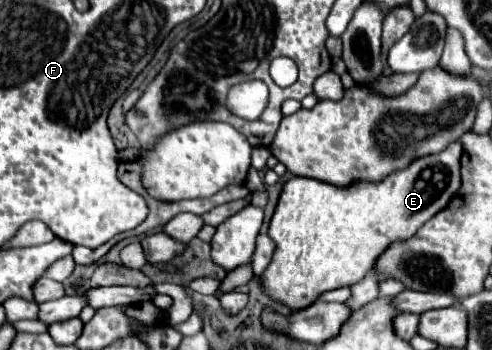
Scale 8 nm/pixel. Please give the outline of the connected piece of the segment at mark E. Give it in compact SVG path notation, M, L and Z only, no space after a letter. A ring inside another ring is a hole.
M456 141L448 145L442 153L416 159L406 169L388 175L380 183L358 181L350 187L334 187L320 183L316 179L292 177L284 183L278 207L270 221L268 235L276 243L274 257L268 269L258 277L262 291L292 311L310 307L324 291L350 287L364 279L364 275L374 267L376 259L396 241L410 239L432 215L442 211L452 195L460 189L460 155L462 145Z

